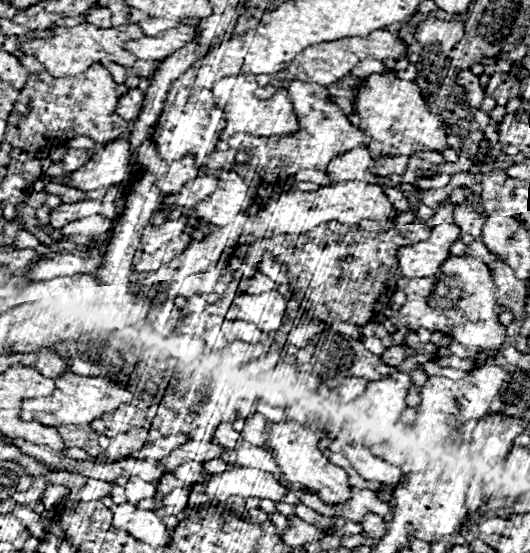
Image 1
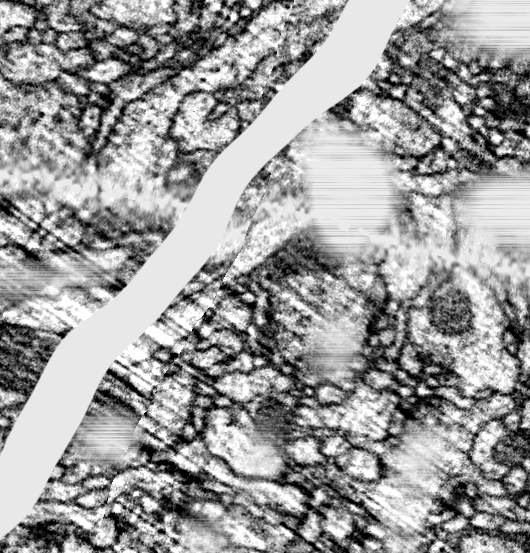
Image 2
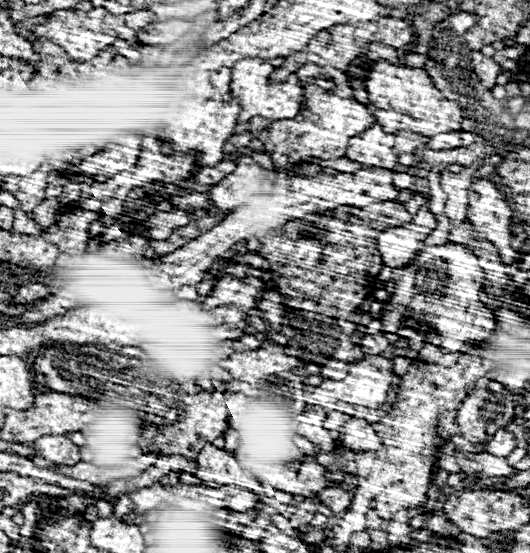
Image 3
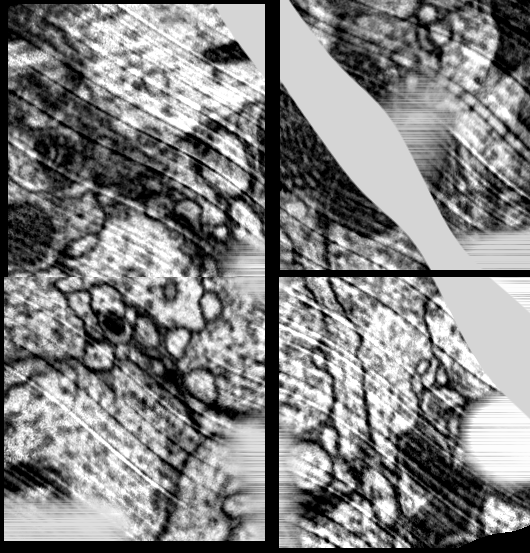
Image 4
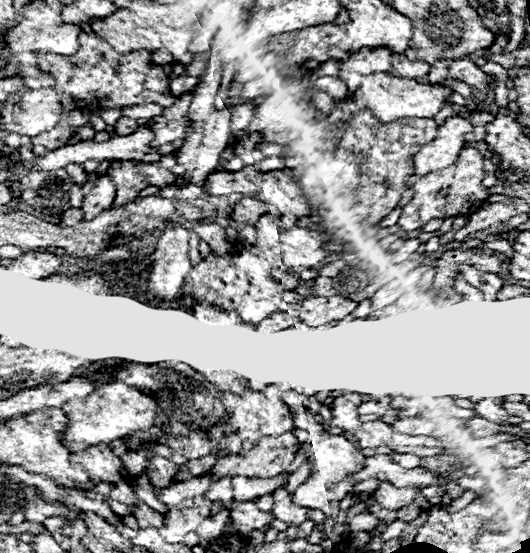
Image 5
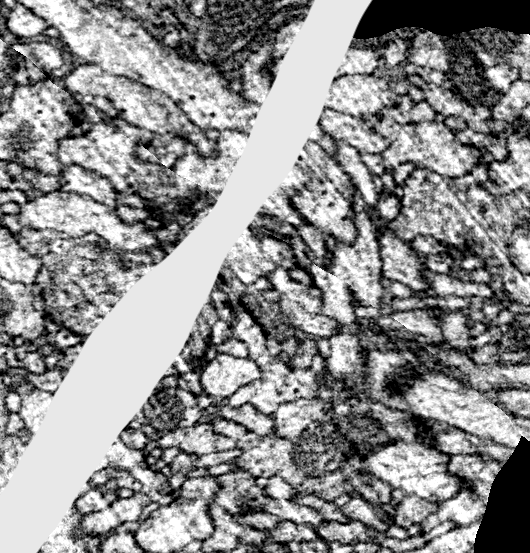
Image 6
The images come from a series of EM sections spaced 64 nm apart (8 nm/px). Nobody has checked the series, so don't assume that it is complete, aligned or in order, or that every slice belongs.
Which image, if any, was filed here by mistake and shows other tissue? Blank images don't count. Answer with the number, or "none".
4

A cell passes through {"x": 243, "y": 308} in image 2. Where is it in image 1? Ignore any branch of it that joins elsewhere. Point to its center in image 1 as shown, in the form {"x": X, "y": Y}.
{"x": 269, "y": 311}

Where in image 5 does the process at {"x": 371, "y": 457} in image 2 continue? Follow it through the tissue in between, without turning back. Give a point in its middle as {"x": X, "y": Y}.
{"x": 412, "y": 425}

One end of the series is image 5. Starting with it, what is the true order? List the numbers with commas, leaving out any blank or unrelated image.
5, 6, 1, 3, 2

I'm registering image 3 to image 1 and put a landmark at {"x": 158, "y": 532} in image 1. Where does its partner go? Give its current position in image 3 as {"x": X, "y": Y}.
{"x": 143, "y": 548}

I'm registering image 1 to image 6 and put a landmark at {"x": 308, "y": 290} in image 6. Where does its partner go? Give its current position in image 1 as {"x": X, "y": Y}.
{"x": 159, "y": 226}

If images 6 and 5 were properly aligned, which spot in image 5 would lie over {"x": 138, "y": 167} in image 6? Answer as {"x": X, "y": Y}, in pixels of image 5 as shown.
{"x": 335, "y": 28}

